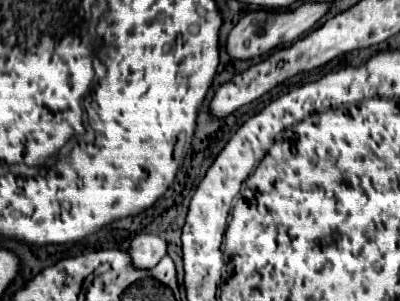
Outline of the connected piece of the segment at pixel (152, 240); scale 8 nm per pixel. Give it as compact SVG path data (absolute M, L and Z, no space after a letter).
M138 234L132 238L130 256L140 264L140 268L152 268L166 254L166 240L156 234Z

